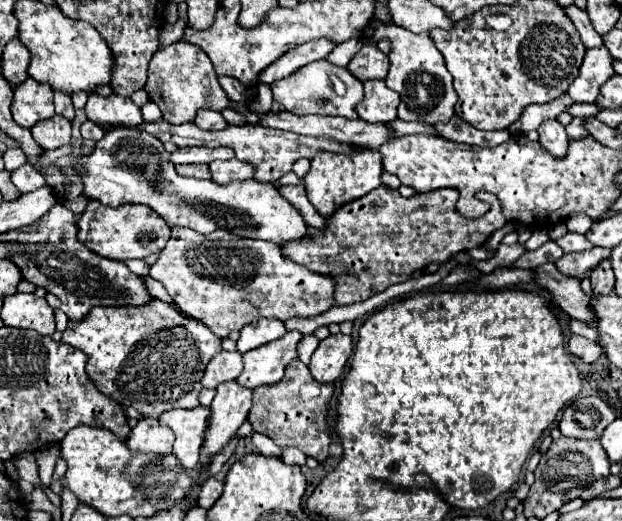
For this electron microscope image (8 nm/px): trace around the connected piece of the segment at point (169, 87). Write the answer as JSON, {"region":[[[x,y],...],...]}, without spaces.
{"region":[[[186,41],[172,43],[160,49],[152,57],[150,69],[148,69],[148,81],[144,89],[150,101],[154,101],[160,107],[162,117],[174,125],[192,123],[196,117],[196,111],[204,107],[214,111],[222,111],[230,107],[230,99],[226,97],[224,89],[218,83],[212,61],[208,61],[208,55],[200,47],[190,45]]]}

